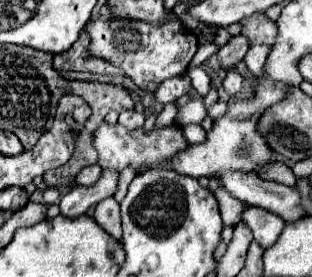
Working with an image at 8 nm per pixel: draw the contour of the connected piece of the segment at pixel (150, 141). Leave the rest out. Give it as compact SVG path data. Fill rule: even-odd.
M102 122L100 130L96 132L94 138L94 146L98 150L98 164L106 170L122 170L126 166L138 168L142 164L156 164L156 162L164 162L168 158L172 158L172 154L184 150L188 144L182 136L182 128L180 126L170 126L170 128L154 128L150 134L146 134L144 130L136 130L136 132L128 132L124 126L116 124L110 126L106 122Z

